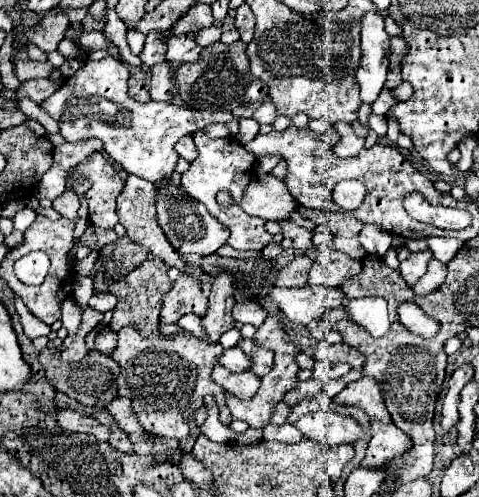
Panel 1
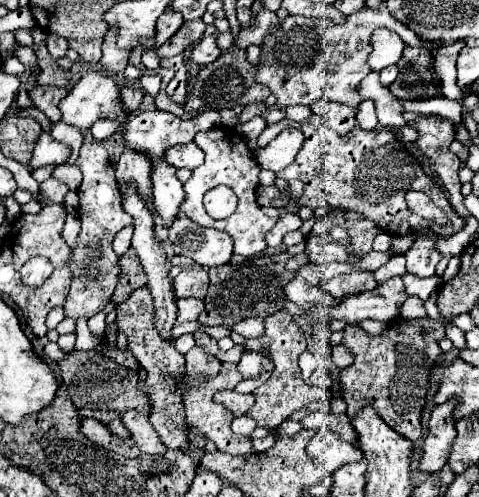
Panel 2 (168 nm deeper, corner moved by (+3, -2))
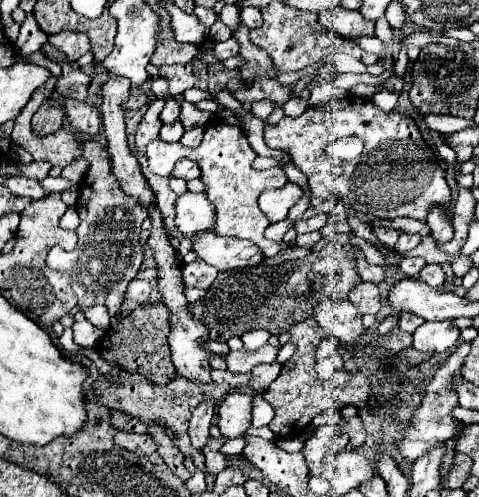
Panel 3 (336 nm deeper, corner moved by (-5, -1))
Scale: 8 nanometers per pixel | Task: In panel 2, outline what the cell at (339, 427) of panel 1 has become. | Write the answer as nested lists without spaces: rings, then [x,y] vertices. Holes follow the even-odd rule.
[[[318,430],[308,442],[306,452],[310,458],[316,460],[316,466],[320,466],[326,476],[334,476],[334,472],[344,464],[362,460],[360,448],[338,440],[332,430]]]

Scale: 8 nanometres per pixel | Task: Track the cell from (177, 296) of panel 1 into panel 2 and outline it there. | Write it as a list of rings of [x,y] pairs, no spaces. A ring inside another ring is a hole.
[[[188,266],[174,278],[176,298],[204,298],[208,290],[208,270],[202,266]]]

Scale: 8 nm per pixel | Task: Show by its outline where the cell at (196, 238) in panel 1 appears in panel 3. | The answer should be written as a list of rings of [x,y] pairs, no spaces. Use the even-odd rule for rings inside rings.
[[[200,231],[190,237],[192,251],[218,271],[252,267],[262,261],[260,249],[250,241],[236,237],[220,237],[214,231]]]

